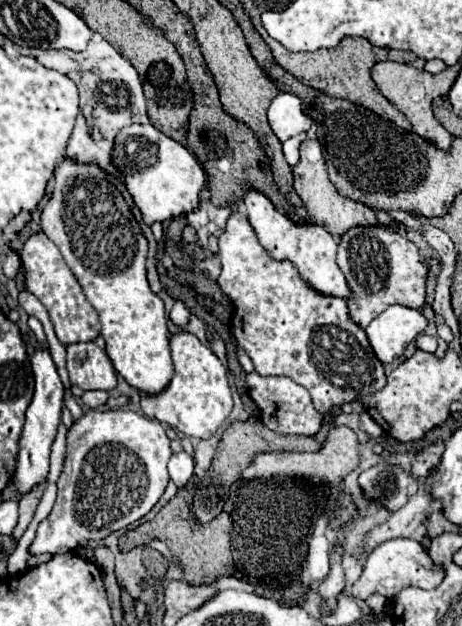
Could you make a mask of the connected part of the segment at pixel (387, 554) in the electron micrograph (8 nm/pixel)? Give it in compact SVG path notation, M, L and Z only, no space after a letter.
M390 539L380 543L366 559L362 577L352 585L352 595L358 599L366 599L372 593L380 593L386 599L396 597L406 587L420 587L420 589L434 589L444 579L444 567L434 563L426 549L414 539Z

